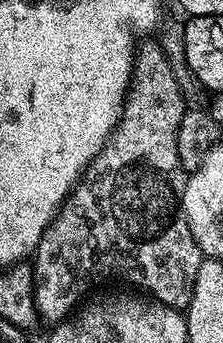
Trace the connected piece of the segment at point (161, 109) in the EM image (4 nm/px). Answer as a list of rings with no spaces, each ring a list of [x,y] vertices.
[[[155,40],[148,41],[145,45],[143,42],[138,49],[136,64],[132,66],[132,83],[128,86],[128,95],[124,98],[124,111],[120,114],[120,122],[116,124],[116,130],[112,132],[108,142],[104,144],[104,149],[84,170],[84,176],[72,188],[72,193],[65,199],[64,205],[60,208],[59,213],[56,214],[56,218],[46,227],[42,239],[36,245],[32,290],[34,291],[36,316],[41,322],[52,321],[51,323],[59,323],[65,320],[89,296],[87,293],[95,285],[102,284],[103,281],[125,281],[128,284],[125,286],[147,291],[155,300],[161,301],[164,305],[169,305],[181,311],[187,310],[188,305],[191,303],[191,296],[194,295],[195,279],[198,276],[202,254],[194,235],[190,235],[188,221],[183,215],[178,215],[181,212],[180,200],[184,194],[184,182],[186,180],[184,168],[178,159],[178,127],[182,123],[186,112],[183,92],[185,93],[185,90],[182,88],[180,80],[174,75],[163,49],[160,48]]]

